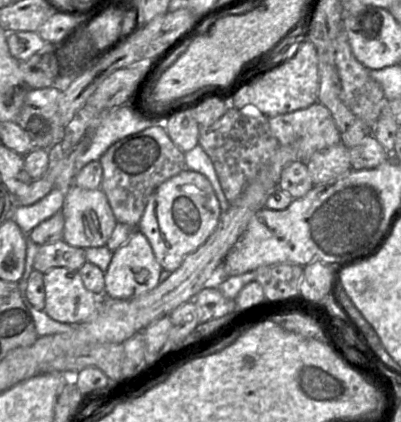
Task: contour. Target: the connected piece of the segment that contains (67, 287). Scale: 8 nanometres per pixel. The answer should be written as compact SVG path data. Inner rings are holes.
M55 267L43 274L46 314L67 324L83 324L96 318L101 295L87 290L78 271Z

